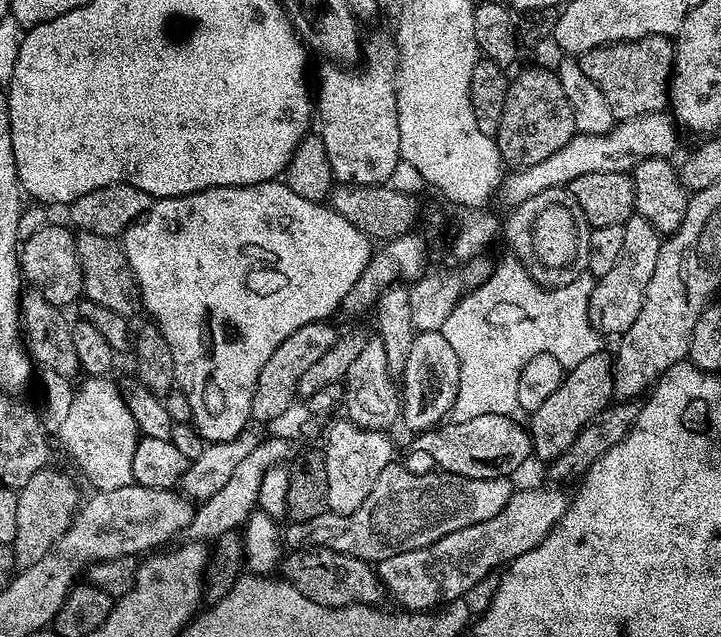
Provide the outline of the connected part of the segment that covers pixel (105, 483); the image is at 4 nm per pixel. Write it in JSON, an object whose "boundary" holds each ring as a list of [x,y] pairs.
{"boundary":[[[89,377],[73,391],[58,435],[67,452],[72,456],[83,476],[99,492],[120,490],[134,482],[133,460],[139,432],[123,391],[109,377]]]}

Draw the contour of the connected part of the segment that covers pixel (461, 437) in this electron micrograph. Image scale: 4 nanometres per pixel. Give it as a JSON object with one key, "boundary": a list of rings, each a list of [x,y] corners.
{"boundary":[[[482,414],[478,418],[469,418],[467,422],[441,423],[439,426],[428,429],[427,432],[419,433],[413,440],[415,448],[421,452],[428,460],[433,460],[435,467],[442,472],[458,474],[462,478],[508,478],[516,472],[524,463],[528,456],[533,455],[532,437],[529,429],[524,428],[512,416],[502,414]]]}

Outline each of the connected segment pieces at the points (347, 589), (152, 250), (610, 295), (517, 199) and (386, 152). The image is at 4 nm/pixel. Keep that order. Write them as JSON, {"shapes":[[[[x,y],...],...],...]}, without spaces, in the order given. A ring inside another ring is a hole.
{"shapes":[[[[301,546],[289,551],[282,560],[282,576],[294,586],[294,590],[310,598],[310,602],[318,602],[331,608],[349,608],[351,604],[376,606],[381,603],[379,600],[385,599],[386,596],[384,585],[380,583],[376,569],[369,561],[347,556],[329,548],[309,550]]],[[[279,179],[267,180],[261,184],[247,184],[241,188],[218,186],[185,196],[161,196],[148,207],[148,211],[139,220],[135,220],[122,233],[122,247],[136,279],[139,303],[143,311],[145,308],[152,315],[149,316],[151,323],[159,327],[162,338],[166,338],[167,345],[170,346],[170,358],[174,358],[175,383],[190,402],[191,423],[205,441],[213,444],[233,440],[249,427],[252,420],[254,386],[258,382],[258,374],[262,374],[262,366],[266,366],[266,361],[270,359],[270,354],[274,354],[274,350],[278,350],[278,346],[282,346],[282,342],[286,342],[286,338],[290,338],[294,330],[307,324],[327,321],[328,315],[335,308],[341,307],[345,296],[366,270],[368,260],[374,253],[373,241],[358,226],[352,225],[327,203],[307,200],[294,194],[294,190],[290,190],[290,186]],[[217,320],[221,320],[224,324],[233,324],[240,331],[240,340],[231,340],[232,348],[216,348],[215,354],[204,356],[204,353],[210,350],[210,338],[214,335],[214,322]]],[[[632,215],[624,229],[626,235],[622,237],[620,261],[616,263],[614,270],[609,270],[593,283],[588,303],[592,324],[605,337],[619,338],[626,330],[630,330],[630,326],[634,326],[634,318],[638,318],[642,302],[646,302],[646,286],[650,286],[650,278],[654,278],[662,243],[662,234],[641,216]]],[[[667,111],[648,112],[633,120],[616,122],[607,135],[589,136],[577,134],[557,150],[550,154],[538,166],[526,166],[509,171],[502,180],[502,197],[505,209],[516,208],[526,198],[534,198],[534,194],[542,194],[542,190],[570,186],[574,178],[582,178],[582,174],[598,174],[599,172],[631,173],[643,160],[655,156],[671,157],[676,148],[676,128],[673,117]]],[[[391,39],[388,40],[372,40],[363,45],[362,60],[364,56],[364,69],[361,72],[348,72],[347,67],[341,66],[336,62],[325,63],[325,68],[320,72],[320,89],[314,92],[314,108],[320,111],[320,128],[318,135],[322,138],[322,142],[326,146],[326,158],[330,158],[330,170],[332,171],[333,181],[341,184],[355,185],[387,185],[394,174],[394,166],[400,164],[400,135],[398,134],[398,110],[396,109],[396,86],[397,81],[394,77],[398,72],[398,49]]]]}

